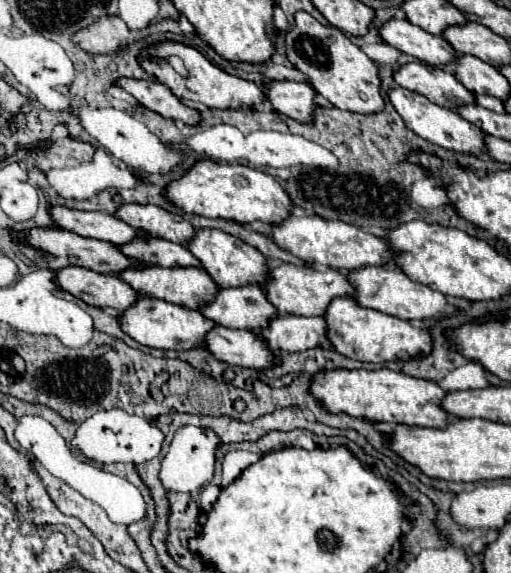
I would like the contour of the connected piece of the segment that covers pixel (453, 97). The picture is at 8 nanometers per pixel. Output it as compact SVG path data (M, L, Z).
M410 62L398 68L394 78L398 86L418 92L434 104L448 110L458 110L460 106L476 104L476 94L462 86L462 82L458 82L458 78L452 72L438 66Z

